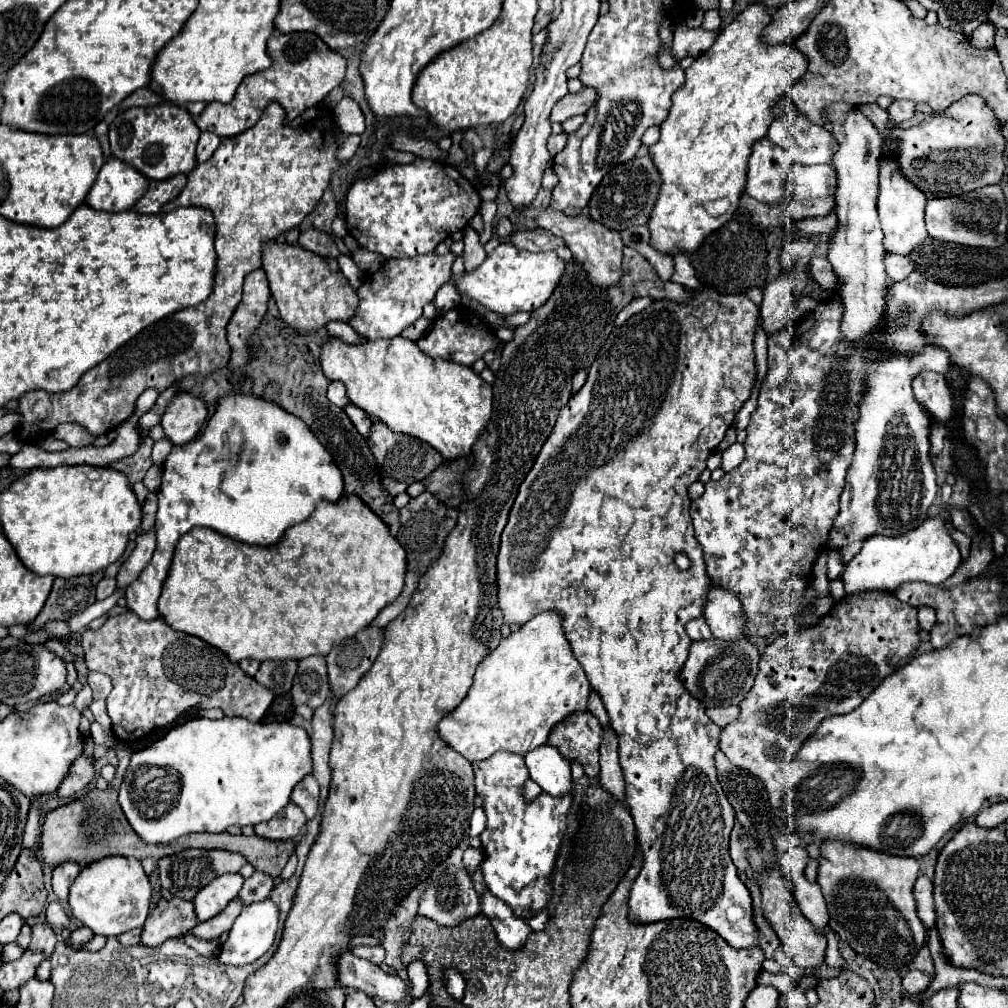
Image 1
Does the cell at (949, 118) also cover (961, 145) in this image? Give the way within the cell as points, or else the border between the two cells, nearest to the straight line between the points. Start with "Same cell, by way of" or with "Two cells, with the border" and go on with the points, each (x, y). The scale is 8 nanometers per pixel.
Same cell, by way of (946, 135)

